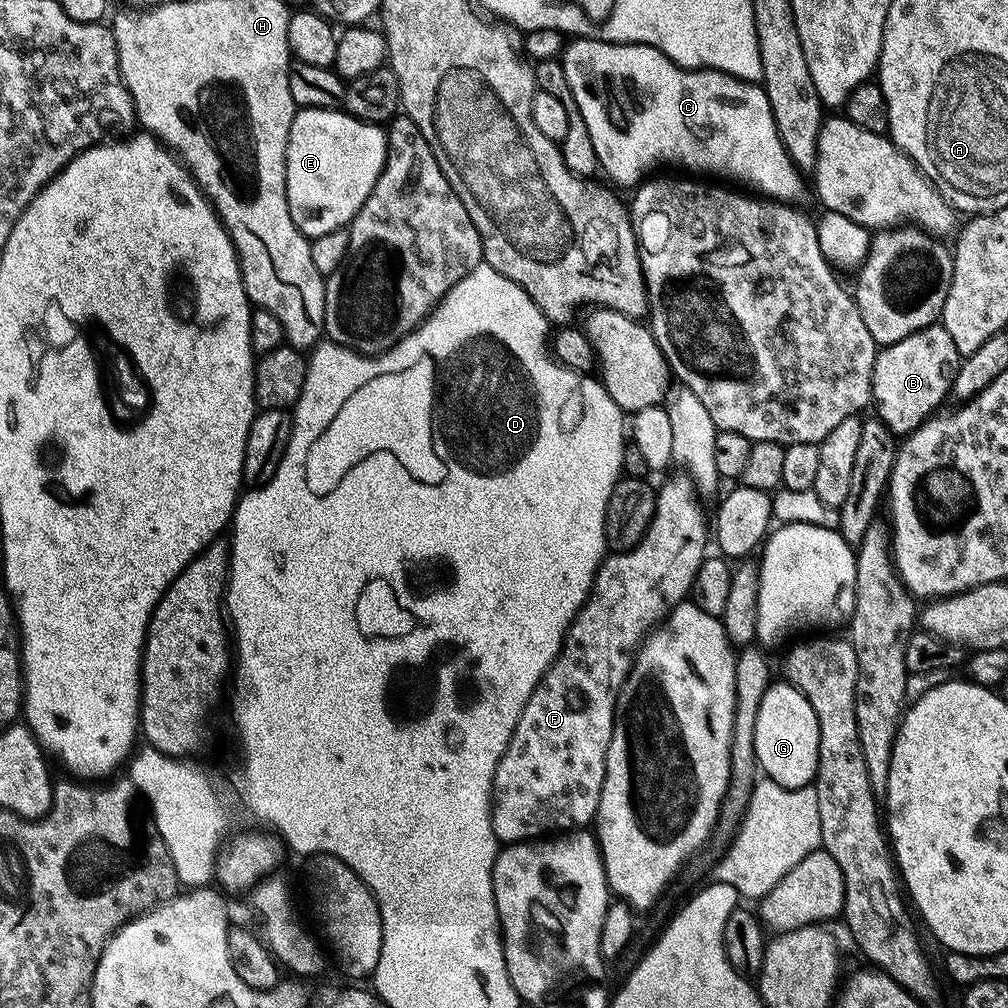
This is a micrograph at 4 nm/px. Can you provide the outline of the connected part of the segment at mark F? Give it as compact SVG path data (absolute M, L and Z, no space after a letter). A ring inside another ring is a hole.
M679 475L670 477L661 486L643 538L628 552L613 551L605 555L592 583L591 595L564 635L560 655L545 670L514 726L514 734L492 779L492 829L497 841L505 845L532 842L565 830L580 830L595 821L620 689L645 636L671 609L689 599L698 566L702 566L710 548L710 520L704 517L701 493L687 475Z

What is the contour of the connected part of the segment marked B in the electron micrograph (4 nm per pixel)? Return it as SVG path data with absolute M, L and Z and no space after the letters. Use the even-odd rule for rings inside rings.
M940 322L902 338L902 342L889 344L877 351L871 403L874 408L876 404L875 415L891 430L893 436L907 437L941 407L939 404L944 399L949 399L961 359L954 341Z

